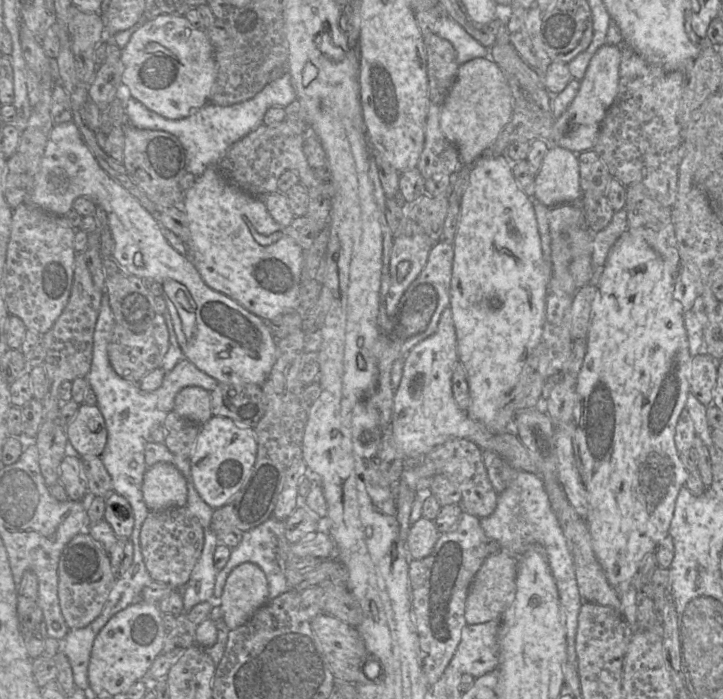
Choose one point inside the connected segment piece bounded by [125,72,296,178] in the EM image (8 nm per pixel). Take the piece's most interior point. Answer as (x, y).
(206, 134)

